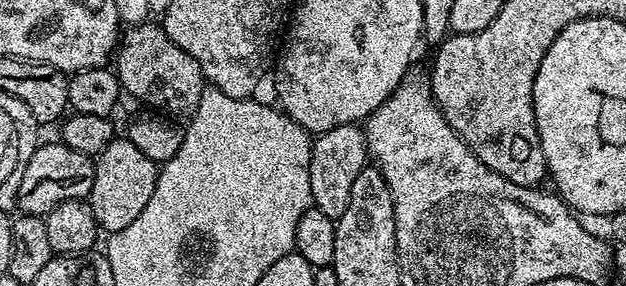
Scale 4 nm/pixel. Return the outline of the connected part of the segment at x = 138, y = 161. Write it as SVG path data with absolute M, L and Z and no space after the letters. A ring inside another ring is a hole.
M114 138L102 150L100 155L94 160L96 169L94 170L94 186L90 203L92 213L97 225L101 229L105 228L105 233L111 234L130 226L142 210L146 210L146 202L150 202L150 194L154 194L156 185L156 174L158 171L157 161L146 158L134 142L127 138Z

